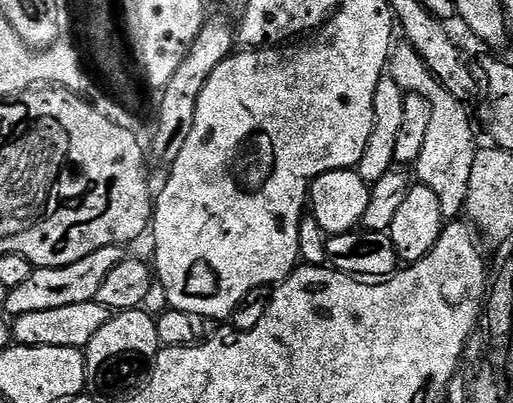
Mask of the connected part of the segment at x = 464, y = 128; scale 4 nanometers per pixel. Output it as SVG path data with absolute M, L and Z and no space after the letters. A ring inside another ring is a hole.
M400 42L392 49L390 57L390 75L398 82L405 94L420 96L430 110L430 126L426 130L426 142L422 145L422 154L418 154L414 165L415 179L424 184L438 198L440 213L446 218L456 218L465 211L468 202L470 170L474 170L474 158L478 151L476 136L472 133L472 120L464 109L465 101L461 97L447 92L439 80L426 66L424 59L406 42Z

